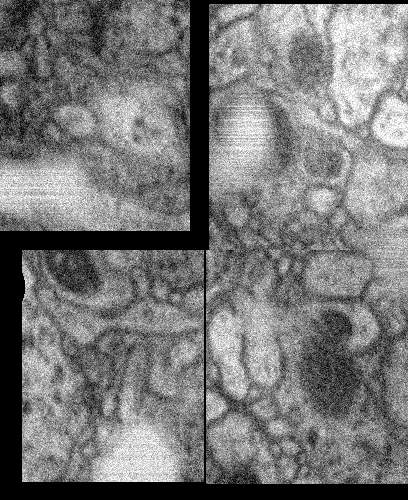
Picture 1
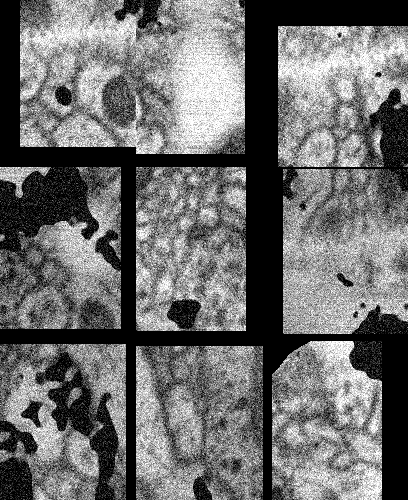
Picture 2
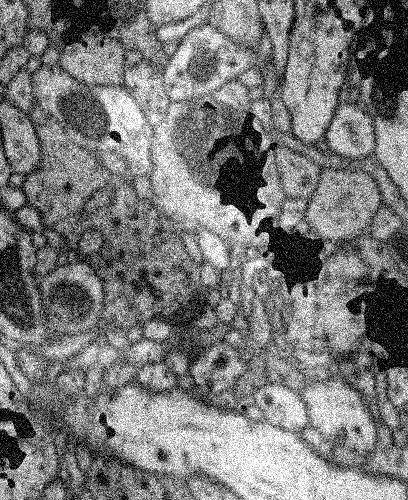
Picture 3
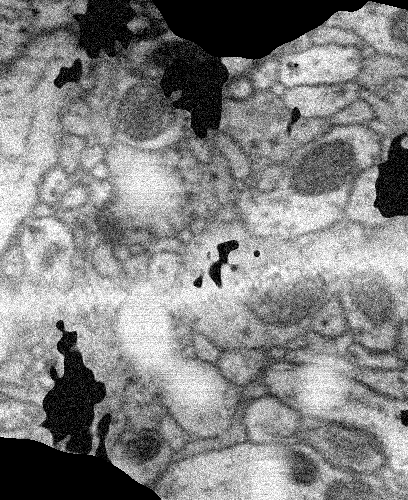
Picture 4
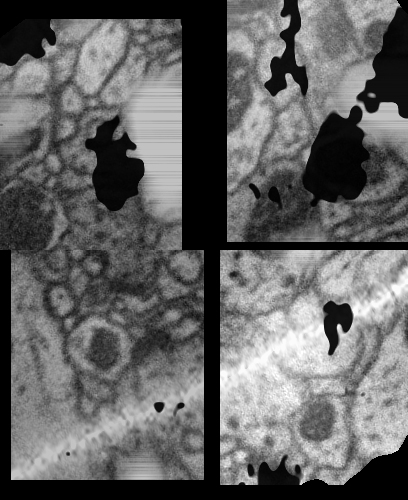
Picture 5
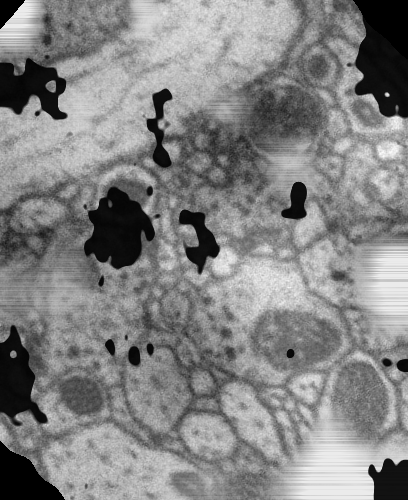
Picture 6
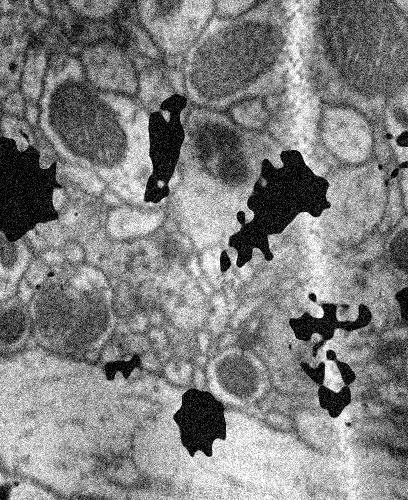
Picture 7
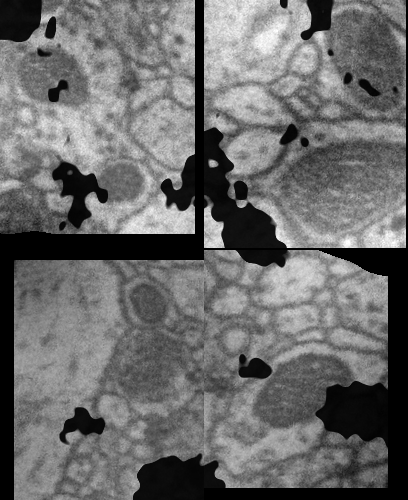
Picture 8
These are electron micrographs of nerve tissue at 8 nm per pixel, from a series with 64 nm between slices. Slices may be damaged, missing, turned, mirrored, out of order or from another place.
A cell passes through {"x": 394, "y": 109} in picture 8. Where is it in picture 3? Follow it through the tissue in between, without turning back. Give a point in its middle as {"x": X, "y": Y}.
{"x": 205, "y": 60}

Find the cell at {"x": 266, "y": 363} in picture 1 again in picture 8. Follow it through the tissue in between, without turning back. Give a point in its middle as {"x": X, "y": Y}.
{"x": 289, "y": 322}

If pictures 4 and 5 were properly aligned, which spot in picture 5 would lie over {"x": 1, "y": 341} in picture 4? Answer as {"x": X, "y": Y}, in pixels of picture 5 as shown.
{"x": 144, "y": 452}

